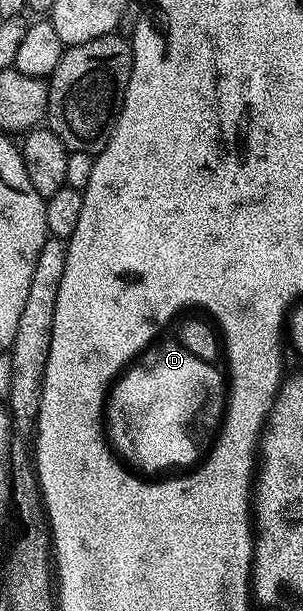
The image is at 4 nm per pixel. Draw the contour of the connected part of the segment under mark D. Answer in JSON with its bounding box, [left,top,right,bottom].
[97,300,233,488]

